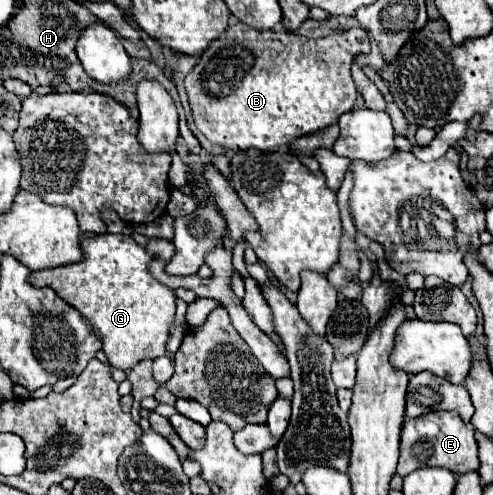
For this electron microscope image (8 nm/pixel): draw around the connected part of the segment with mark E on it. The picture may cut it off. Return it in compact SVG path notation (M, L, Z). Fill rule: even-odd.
M431 411L417 419L405 419L401 429L401 455L397 473L407 477L409 473L423 467L447 467L457 475L477 471L477 441L473 437L473 429L469 429L455 411Z

